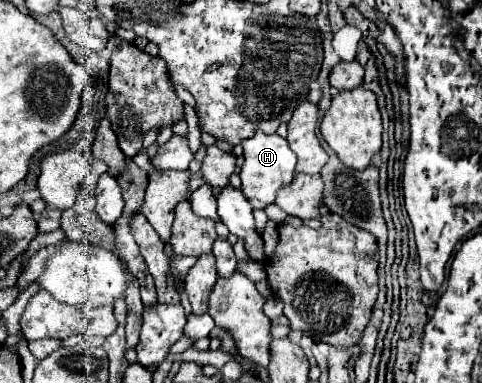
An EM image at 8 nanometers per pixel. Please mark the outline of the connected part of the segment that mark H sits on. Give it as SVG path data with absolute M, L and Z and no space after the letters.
M256 131L254 137L242 141L244 147L244 165L240 171L240 179L242 179L242 191L248 199L258 199L264 205L274 203L278 191L282 187L286 187L286 183L290 183L290 179L294 177L294 167L296 167L296 155L292 153L290 145L286 143L286 139L282 139L280 135L266 135L262 131Z

